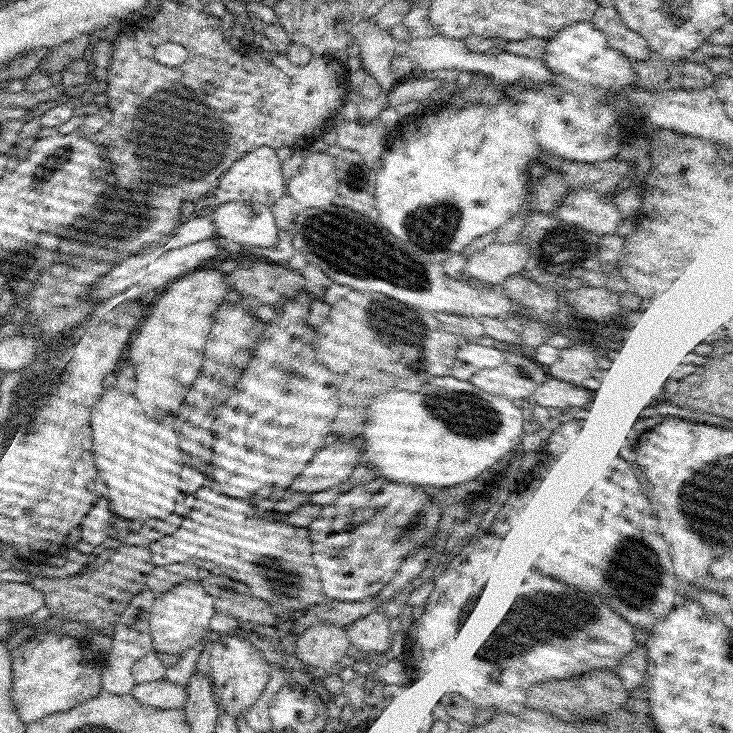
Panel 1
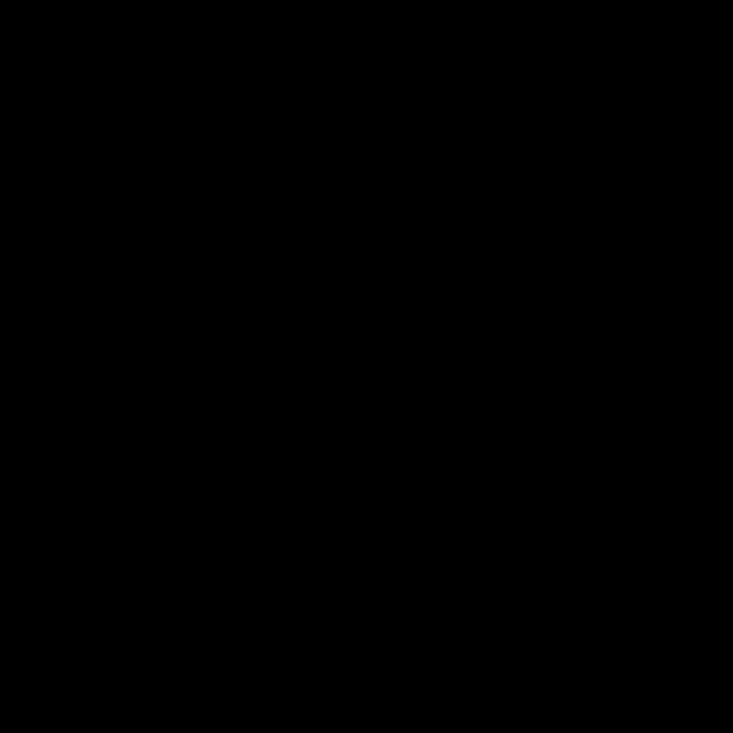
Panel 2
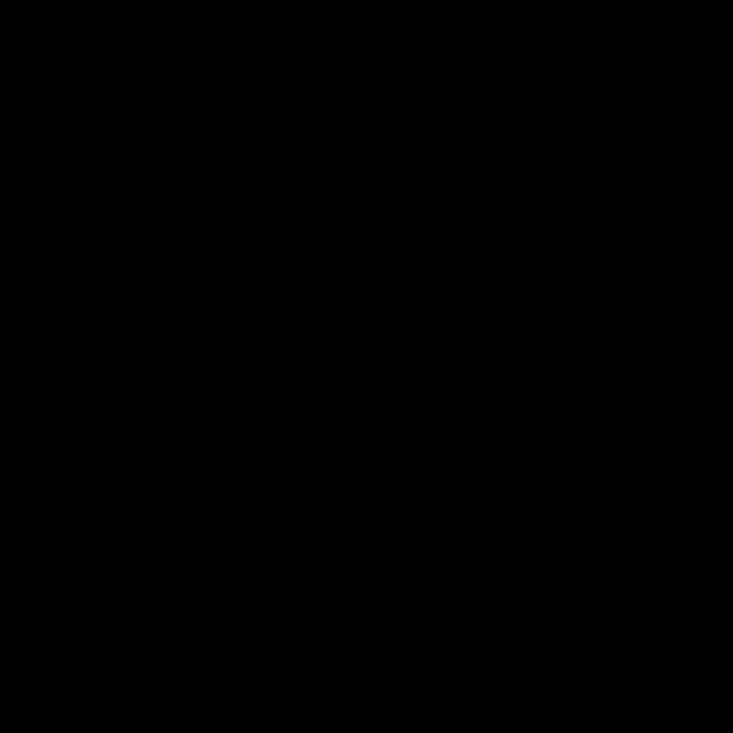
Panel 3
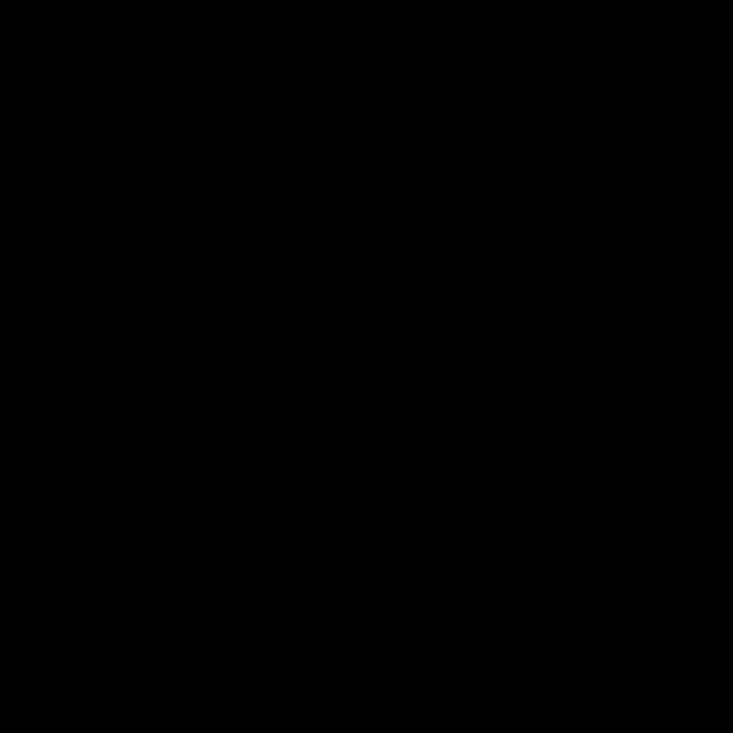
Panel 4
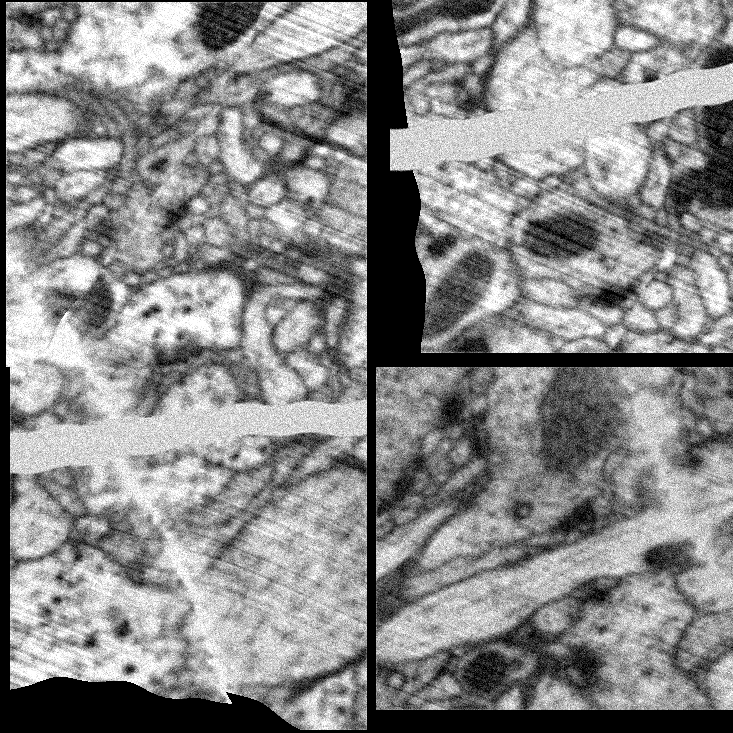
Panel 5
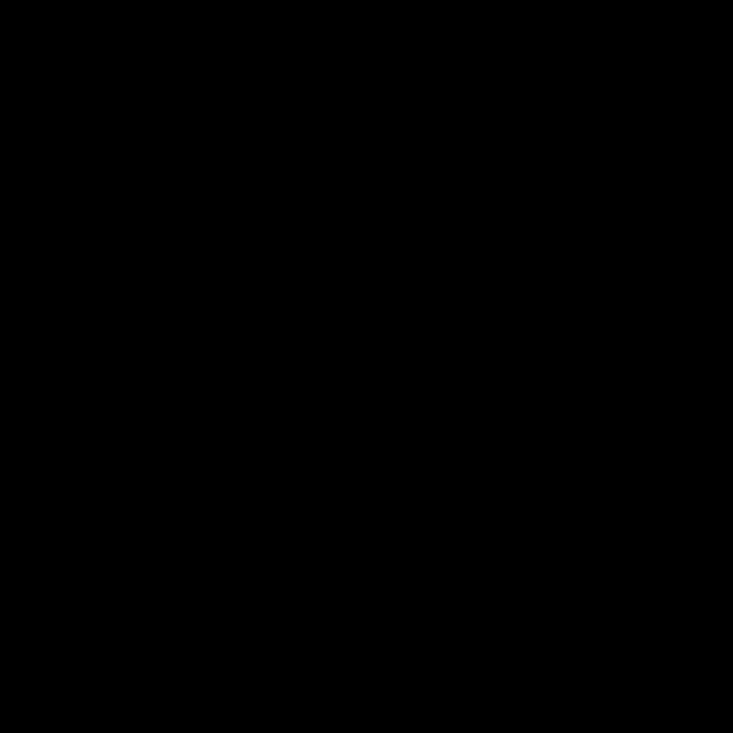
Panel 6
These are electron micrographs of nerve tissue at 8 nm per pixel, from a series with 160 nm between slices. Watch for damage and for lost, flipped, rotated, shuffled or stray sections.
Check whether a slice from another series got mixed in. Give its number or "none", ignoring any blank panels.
none

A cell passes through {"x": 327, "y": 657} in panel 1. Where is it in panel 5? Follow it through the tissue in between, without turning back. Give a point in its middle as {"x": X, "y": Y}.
{"x": 34, "y": 525}

